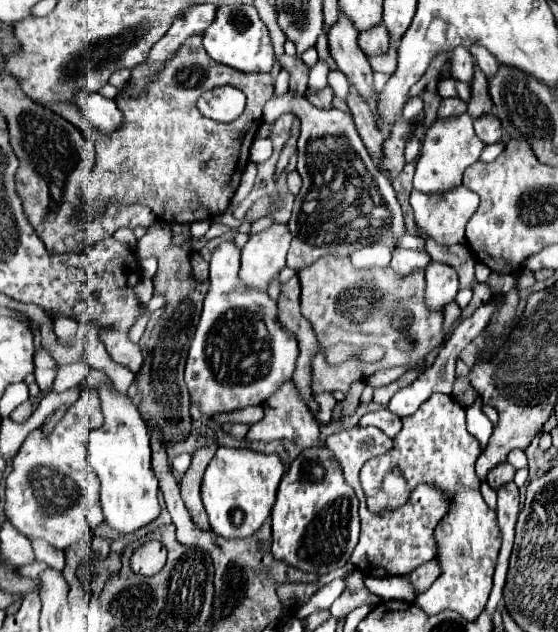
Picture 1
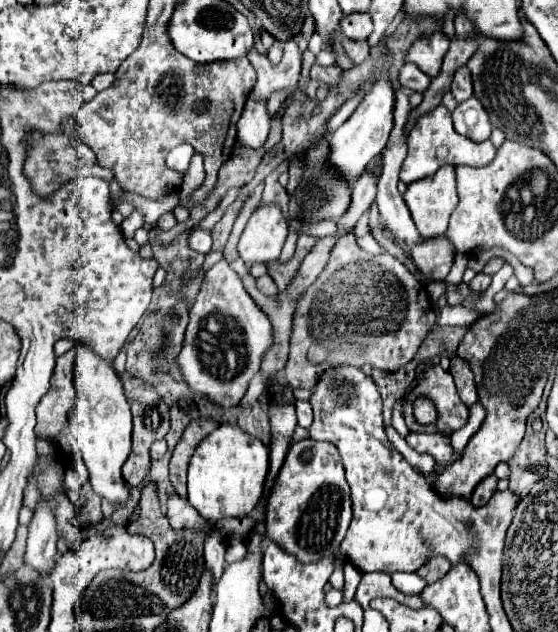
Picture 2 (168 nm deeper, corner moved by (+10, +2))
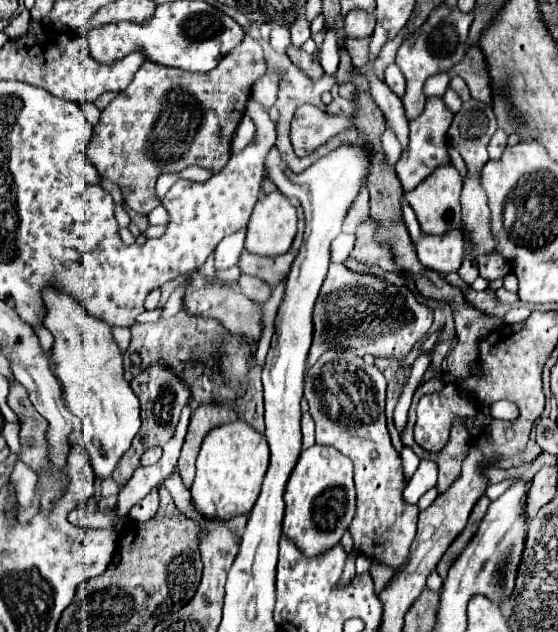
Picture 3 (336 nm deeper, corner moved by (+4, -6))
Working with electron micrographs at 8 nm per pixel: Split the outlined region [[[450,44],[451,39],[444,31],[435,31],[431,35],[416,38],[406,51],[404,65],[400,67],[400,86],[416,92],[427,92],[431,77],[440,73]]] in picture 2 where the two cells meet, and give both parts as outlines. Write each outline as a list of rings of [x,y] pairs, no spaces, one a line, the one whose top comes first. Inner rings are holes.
[[[444,31],[419,36],[406,51],[405,63],[416,65],[428,77],[436,77],[450,44],[451,39]]]
[[[404,63],[399,70],[398,83],[401,87],[424,93],[430,87],[431,77],[421,72],[416,65]]]

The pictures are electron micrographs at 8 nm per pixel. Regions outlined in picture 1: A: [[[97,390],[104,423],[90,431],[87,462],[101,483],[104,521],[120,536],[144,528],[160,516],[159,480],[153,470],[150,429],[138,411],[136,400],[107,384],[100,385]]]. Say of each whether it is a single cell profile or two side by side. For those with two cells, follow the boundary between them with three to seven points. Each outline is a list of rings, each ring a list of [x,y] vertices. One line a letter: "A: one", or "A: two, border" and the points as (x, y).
A: one

